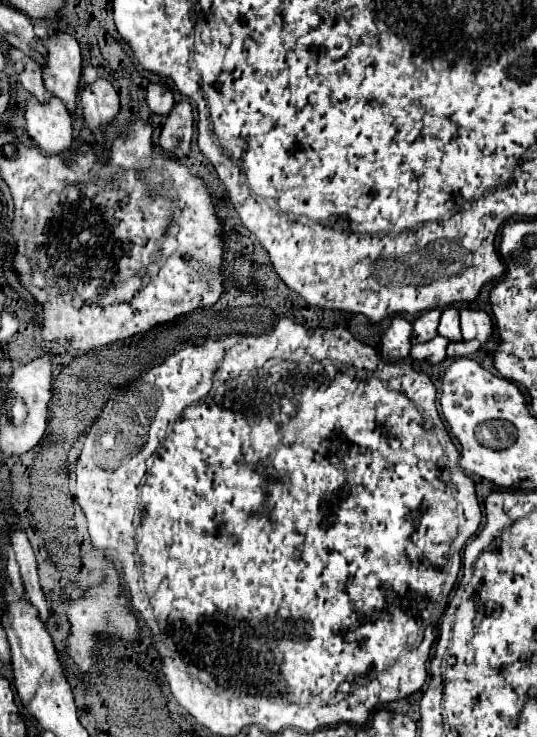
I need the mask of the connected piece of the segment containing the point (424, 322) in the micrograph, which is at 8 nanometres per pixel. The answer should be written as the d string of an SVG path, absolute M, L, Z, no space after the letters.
M427 311L423 313L415 323L415 335L413 335L413 343L425 343L429 339L433 339L437 335L437 327L439 327L439 315L441 311Z

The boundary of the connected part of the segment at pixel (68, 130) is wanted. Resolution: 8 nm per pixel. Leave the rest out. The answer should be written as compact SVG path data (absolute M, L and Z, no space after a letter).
M49 97L45 103L31 99L25 103L27 133L47 155L69 151L75 141L73 119L63 107L63 101Z

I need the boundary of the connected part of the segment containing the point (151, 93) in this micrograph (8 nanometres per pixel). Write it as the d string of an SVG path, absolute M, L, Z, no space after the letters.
M149 85L147 105L149 105L151 113L167 115L167 111L171 111L173 105L175 105L175 97L173 97L171 89L165 87L165 85Z

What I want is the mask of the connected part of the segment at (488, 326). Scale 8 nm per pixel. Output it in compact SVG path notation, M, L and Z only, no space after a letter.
M461 309L461 333L465 341L477 339L479 343L487 343L493 337L493 323L485 311Z

